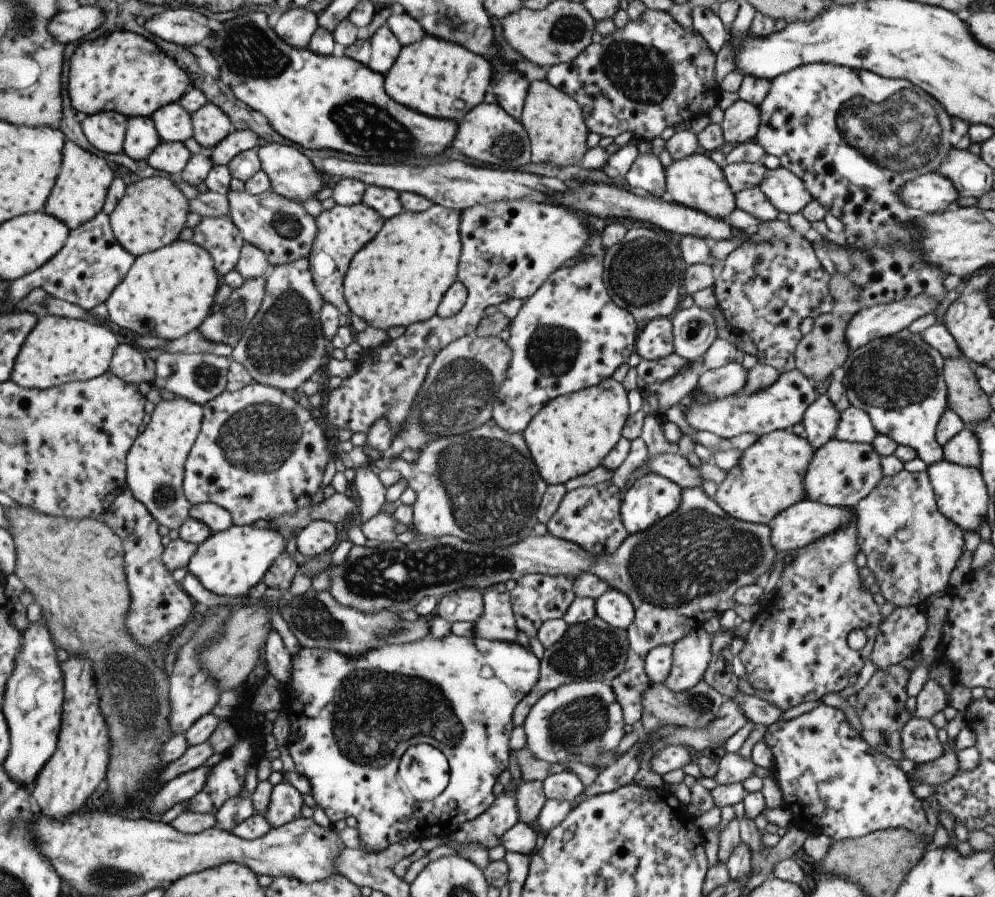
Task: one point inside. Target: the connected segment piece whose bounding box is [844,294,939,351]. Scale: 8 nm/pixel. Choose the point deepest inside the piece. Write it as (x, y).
(880, 321)

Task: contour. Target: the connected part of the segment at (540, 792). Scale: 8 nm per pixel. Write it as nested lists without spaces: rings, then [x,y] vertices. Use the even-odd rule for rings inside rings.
[[[522,781],[514,791],[514,799],[518,810],[518,820],[529,824],[535,820],[546,801],[542,781]]]

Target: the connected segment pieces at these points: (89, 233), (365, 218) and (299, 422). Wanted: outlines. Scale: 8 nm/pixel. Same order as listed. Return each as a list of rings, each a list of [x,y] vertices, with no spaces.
[[[103,212],[69,231],[61,250],[58,250],[43,266],[29,274],[10,281],[8,298],[3,307],[11,307],[34,288],[42,288],[49,297],[91,310],[109,296],[123,280],[135,257],[128,253],[113,236],[110,218]]]
[[[357,203],[351,206],[334,205],[333,208],[321,211],[314,218],[316,235],[306,261],[313,284],[325,303],[333,306],[347,316],[349,309],[342,293],[342,278],[349,261],[369,242],[383,224],[384,218],[366,204]]]
[[[251,382],[238,391],[228,391],[225,388],[215,398],[202,405],[200,429],[184,462],[182,491],[192,505],[213,503],[224,508],[230,514],[233,525],[268,525],[273,517],[296,513],[297,509],[305,508],[311,504],[312,496],[321,486],[321,476],[325,472],[325,464],[331,457],[335,457],[335,455],[327,449],[327,439],[323,435],[323,430],[315,423],[312,414],[282,390]]]

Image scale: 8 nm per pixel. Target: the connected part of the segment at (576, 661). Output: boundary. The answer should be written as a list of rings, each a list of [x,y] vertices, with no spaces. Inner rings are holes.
[[[595,616],[586,623],[568,626],[565,634],[548,649],[544,650],[539,661],[537,682],[532,689],[515,705],[512,712],[514,726],[522,725],[532,704],[547,691],[573,681],[599,681],[609,684],[621,672],[628,654],[628,640],[625,629],[616,629]]]

